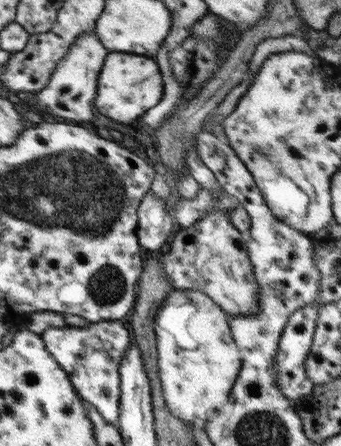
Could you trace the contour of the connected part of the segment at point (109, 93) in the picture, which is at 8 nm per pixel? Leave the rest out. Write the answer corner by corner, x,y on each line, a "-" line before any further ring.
110,52
110,62
106,62
106,70
102,70
102,98
98,98
98,110
118,122
130,122
142,116
164,97
165,84
162,84
162,74
158,70
160,66
152,58

